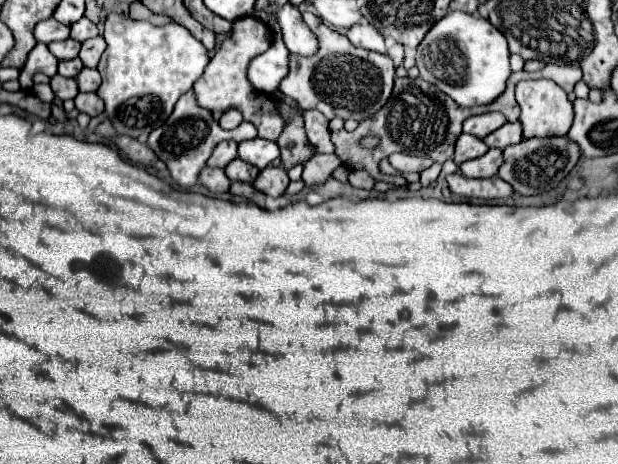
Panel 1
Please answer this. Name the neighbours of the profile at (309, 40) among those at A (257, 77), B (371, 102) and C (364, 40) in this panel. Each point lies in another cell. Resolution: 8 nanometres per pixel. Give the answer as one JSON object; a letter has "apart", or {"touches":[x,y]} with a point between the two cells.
{"A":{"touches":[282,39]},"B":{"touches":[313,34]},"C":"apart"}

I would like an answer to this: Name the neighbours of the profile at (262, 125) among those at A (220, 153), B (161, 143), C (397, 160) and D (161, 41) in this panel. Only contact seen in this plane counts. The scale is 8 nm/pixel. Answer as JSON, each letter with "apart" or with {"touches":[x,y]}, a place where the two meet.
{"A":"apart","B":{"touches":[199,105]},"C":"apart","D":{"touches":[201,75]}}

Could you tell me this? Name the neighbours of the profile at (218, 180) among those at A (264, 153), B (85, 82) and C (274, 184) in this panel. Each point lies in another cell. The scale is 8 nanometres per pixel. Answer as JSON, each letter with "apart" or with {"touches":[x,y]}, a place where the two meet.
{"A":"apart","B":"apart","C":"apart"}

